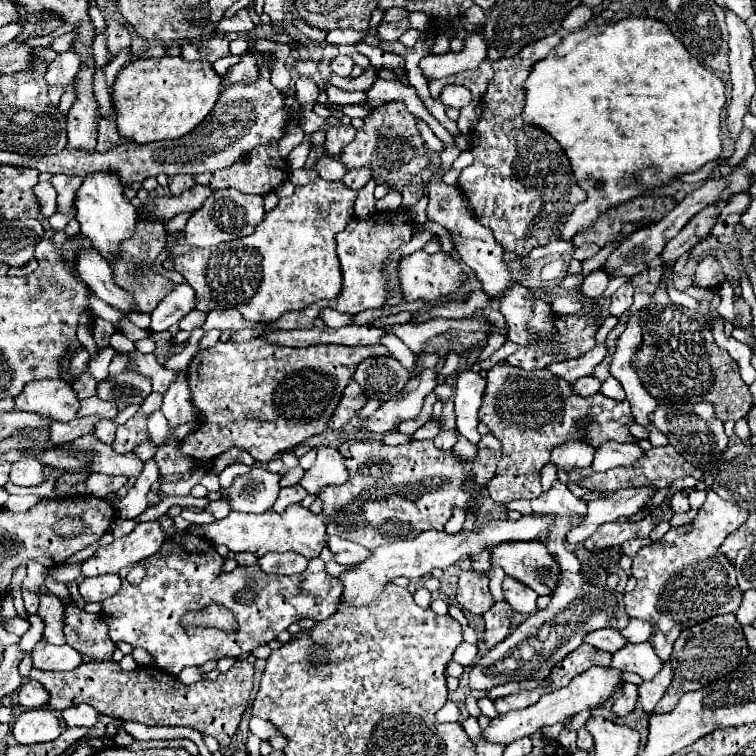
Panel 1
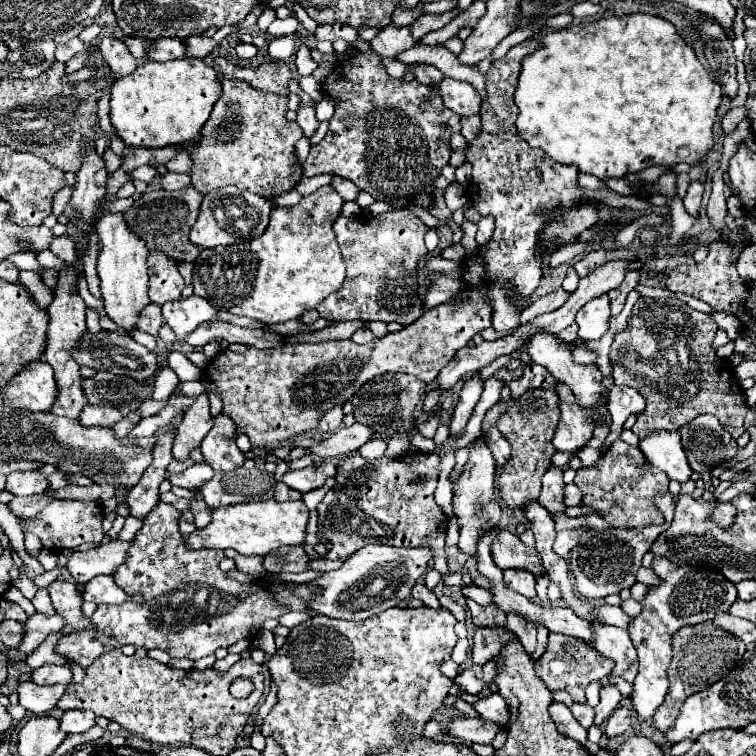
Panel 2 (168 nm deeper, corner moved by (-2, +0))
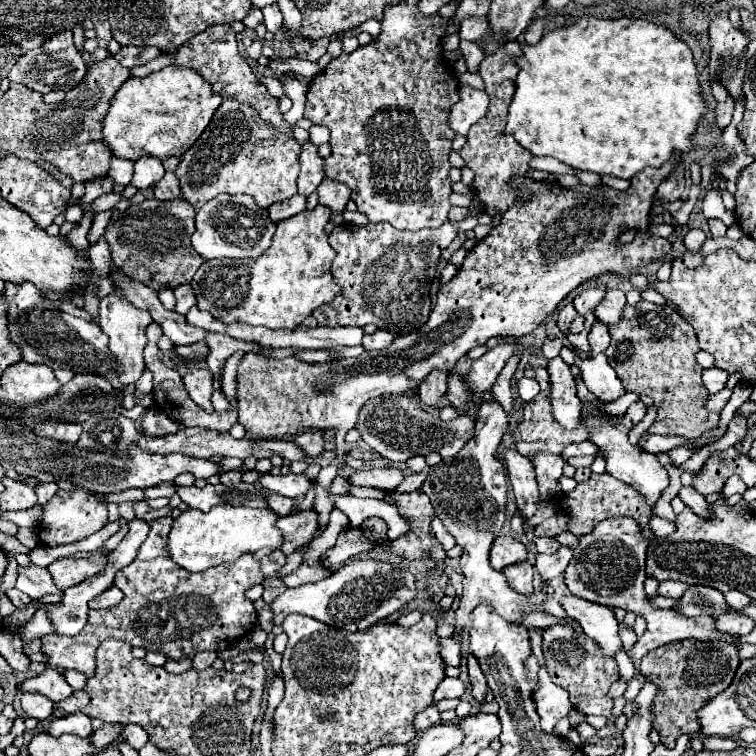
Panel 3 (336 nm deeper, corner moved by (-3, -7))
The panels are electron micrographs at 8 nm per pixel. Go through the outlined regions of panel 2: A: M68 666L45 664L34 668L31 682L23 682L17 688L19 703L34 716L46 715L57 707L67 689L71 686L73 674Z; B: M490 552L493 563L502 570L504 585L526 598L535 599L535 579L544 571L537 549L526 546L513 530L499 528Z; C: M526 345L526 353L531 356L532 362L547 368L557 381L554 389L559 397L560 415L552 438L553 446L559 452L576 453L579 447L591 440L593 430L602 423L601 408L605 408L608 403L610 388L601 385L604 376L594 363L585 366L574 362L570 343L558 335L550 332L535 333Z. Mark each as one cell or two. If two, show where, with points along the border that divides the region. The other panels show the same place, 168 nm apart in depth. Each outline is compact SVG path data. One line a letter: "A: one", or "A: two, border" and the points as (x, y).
A: two, border (31, 682), (44, 686), (63, 684), (67, 688)
B: two, border (502, 570), (509, 567), (518, 567), (530, 571), (536, 577)
C: two, border (557, 383), (564, 384), (571, 391), (578, 405), (596, 425)

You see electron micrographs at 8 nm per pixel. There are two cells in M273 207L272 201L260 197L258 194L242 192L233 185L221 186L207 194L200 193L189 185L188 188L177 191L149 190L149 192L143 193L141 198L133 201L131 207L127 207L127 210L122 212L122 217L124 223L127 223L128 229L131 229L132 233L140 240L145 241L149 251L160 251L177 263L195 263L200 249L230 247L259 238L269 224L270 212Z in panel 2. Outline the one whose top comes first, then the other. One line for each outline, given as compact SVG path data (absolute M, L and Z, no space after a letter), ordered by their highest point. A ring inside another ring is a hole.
M190 185L177 191L149 190L122 212L123 221L136 237L145 241L149 251L160 251L177 263L195 263L200 249L189 240L189 233L197 220L203 198L204 194Z
M233 185L221 186L204 194L197 220L189 233L189 240L199 249L230 247L254 241L265 232L273 207L272 201L258 194L242 192Z

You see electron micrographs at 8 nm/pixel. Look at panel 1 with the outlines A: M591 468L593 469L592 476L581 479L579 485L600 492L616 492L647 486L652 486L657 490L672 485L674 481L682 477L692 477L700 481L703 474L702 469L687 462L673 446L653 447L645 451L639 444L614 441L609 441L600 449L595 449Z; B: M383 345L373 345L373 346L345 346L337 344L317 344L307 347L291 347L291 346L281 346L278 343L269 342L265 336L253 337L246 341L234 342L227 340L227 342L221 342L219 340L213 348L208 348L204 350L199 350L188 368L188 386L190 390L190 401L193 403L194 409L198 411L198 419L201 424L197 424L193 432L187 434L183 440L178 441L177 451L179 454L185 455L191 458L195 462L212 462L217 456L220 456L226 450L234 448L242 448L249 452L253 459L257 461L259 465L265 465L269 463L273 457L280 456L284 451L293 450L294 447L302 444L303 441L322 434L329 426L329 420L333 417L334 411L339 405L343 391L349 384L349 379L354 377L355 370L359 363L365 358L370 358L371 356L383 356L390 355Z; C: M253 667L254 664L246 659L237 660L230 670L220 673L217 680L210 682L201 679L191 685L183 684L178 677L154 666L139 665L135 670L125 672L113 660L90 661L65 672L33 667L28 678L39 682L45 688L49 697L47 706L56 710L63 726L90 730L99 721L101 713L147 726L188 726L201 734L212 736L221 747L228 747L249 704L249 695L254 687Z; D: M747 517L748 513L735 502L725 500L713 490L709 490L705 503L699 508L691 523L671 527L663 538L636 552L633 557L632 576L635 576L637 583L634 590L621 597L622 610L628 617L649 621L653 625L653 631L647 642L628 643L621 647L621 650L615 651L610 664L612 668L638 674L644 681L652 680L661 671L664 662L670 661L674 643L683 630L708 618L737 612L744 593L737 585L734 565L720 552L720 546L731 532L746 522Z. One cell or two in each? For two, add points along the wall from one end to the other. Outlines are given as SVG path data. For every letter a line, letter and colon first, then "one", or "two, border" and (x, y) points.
A: two, border (645, 451), (640, 459), (632, 465), (593, 472)
B: one
C: two, border (58, 713), (81, 701), (89, 703), (99, 713)
D: two, border (647, 641), (652, 645), (654, 652), (663, 662)

